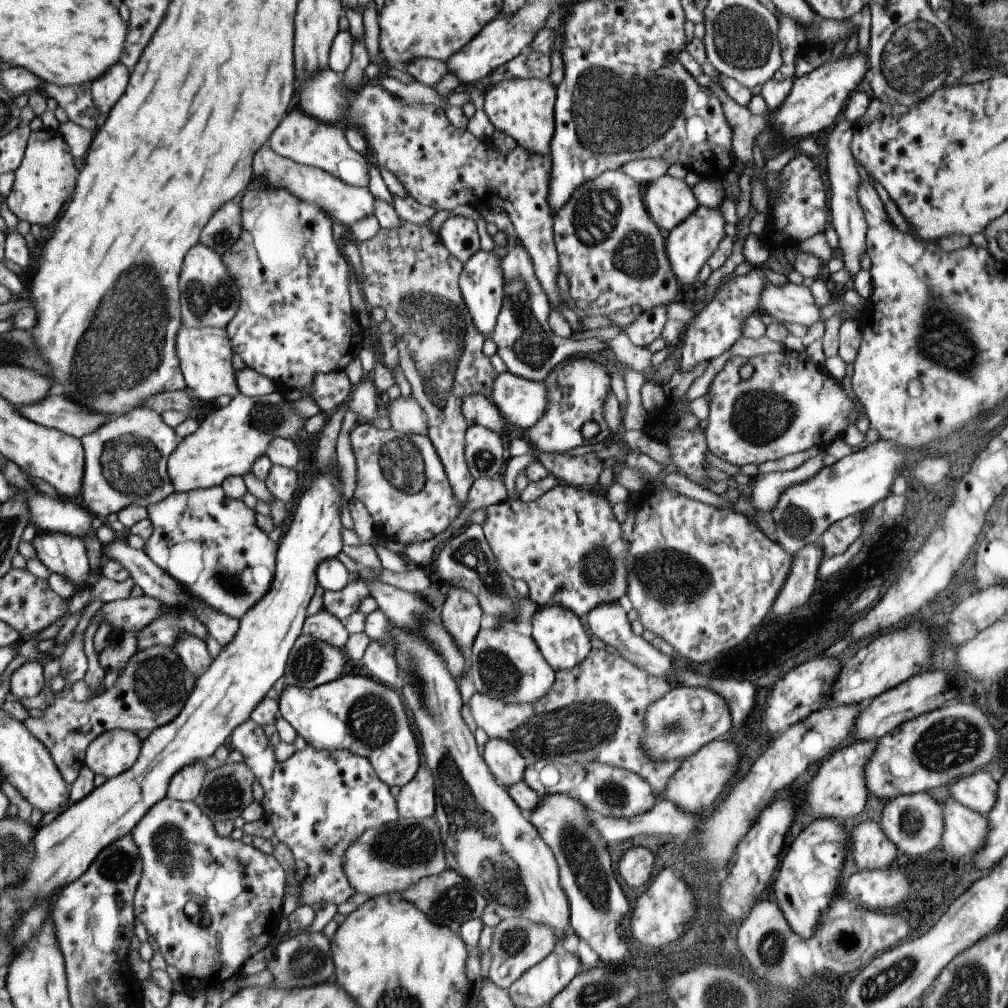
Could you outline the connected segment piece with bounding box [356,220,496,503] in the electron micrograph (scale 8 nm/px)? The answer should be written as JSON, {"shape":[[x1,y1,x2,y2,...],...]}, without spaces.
{"shape":[[402,220,390,229,379,227,369,240,358,243,356,247,361,263,362,298,367,308,381,307,385,311,384,319,391,324,390,332,398,350,398,365,409,382,410,396,426,412,426,435,441,461,455,500,463,503,474,479,464,459,464,434,468,426,460,406,467,395,479,393,488,398,496,372,490,360,481,353,486,338,472,323,460,293,458,278,463,270,462,262,449,254,439,240,438,231,429,227,429,221,413,224]]}

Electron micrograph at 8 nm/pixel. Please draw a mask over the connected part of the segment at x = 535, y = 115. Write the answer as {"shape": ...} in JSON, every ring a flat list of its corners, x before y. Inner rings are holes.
{"shape":[[509,79,499,81,491,86,481,86,483,94,483,111,494,130,512,138,517,146,523,147,529,154,549,155,550,142,554,131,554,100,555,87,547,80,539,79]]}

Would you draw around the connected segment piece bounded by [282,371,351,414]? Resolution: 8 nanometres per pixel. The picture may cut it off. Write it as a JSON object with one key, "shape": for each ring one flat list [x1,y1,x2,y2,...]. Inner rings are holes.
{"shape":[[337,371,315,375,307,391,290,390,282,392,288,402,311,394,319,412,330,414,349,399,351,394,349,388,349,380,344,371]]}

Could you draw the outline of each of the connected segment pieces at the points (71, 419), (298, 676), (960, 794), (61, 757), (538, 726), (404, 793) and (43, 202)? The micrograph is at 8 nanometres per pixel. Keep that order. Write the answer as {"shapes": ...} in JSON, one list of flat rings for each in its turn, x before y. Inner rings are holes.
{"shapes":[[[49,395,41,402,16,409,27,420,57,429,78,439,96,428,102,428,108,421,107,415,100,415,98,412,76,404,65,395]],[[299,634,290,648,284,668,284,686,312,689,335,680,343,670,338,648,309,634]],[[985,770,961,776,950,783,950,800,955,800,965,808,986,816,995,804,998,789,996,781]],[[153,645,137,649,127,660,111,687,102,693,97,693,85,701,75,701,72,697,65,696,51,698,42,710,41,716,28,717,20,723,46,748,62,779,69,786,77,778,77,773,84,764,86,748,96,736,111,729,123,729,134,733,139,730,152,731,171,722,181,712,189,693,193,690,195,679,173,648]],[[590,648,585,658,573,668,554,671,553,682,542,698,530,703,506,703,504,700,474,692,466,705,477,728,485,732,489,739,506,740,517,749,527,765,538,760,563,765,595,761,637,773,649,783,655,793,661,793,668,778,683,760,652,763,652,760,648,759,640,747,644,735,642,718,648,705,669,692,673,685,673,678,653,676,621,656,615,656,605,649]],[[419,765,415,776,400,787,396,796,396,811,399,818,422,819,433,816,435,790,429,768]],[[45,128,31,131,21,162,14,170,13,183,9,193,4,197,4,202,19,220,45,227,57,218,59,210,73,194,75,178,77,169,73,165,73,157,58,131]]]}

